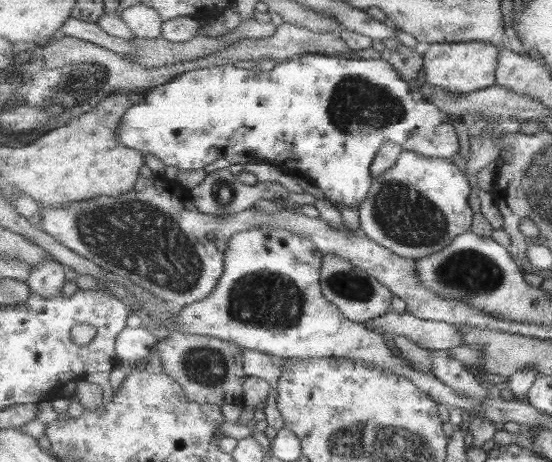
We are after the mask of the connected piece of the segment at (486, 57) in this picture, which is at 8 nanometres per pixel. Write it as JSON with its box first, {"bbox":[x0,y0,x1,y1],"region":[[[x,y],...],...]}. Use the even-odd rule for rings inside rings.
{"bbox":[424,42,502,95],"region":[[[488,42],[438,43],[424,48],[427,84],[458,95],[471,94],[498,84],[502,47]]]}

